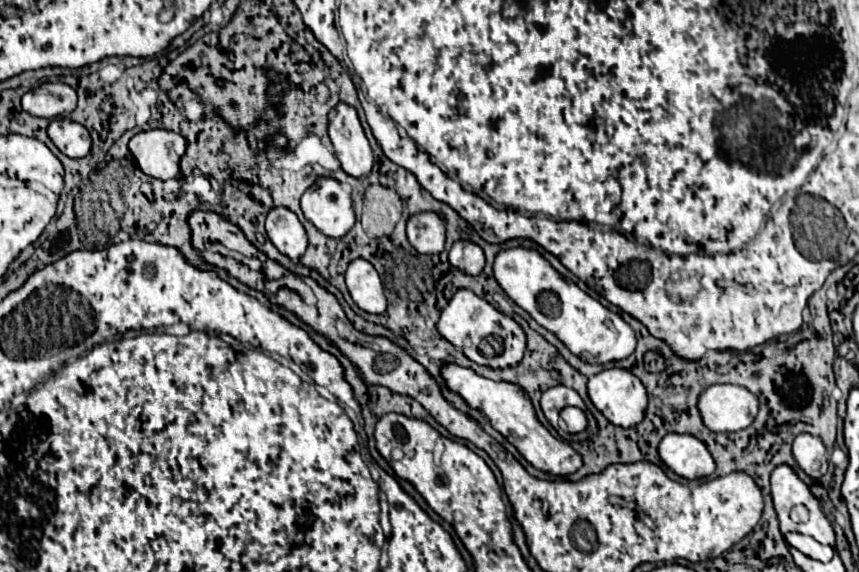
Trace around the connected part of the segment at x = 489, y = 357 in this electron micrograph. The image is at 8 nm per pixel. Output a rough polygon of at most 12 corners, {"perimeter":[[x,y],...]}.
{"perimeter":[[471,291],[441,311],[439,333],[477,365],[507,369],[525,333]]}

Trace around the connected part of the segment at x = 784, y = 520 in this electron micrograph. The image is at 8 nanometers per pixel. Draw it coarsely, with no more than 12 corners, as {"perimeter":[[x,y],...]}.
{"perimeter":[[789,465],[771,473],[781,533],[835,545],[819,501]]}

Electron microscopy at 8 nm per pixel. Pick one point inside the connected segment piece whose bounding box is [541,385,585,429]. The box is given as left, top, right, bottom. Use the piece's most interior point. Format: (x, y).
(553, 400)

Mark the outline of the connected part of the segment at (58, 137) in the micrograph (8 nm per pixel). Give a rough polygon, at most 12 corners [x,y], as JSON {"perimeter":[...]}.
{"perimeter":[[53,119],[47,135],[67,157],[85,157],[89,131]]}

